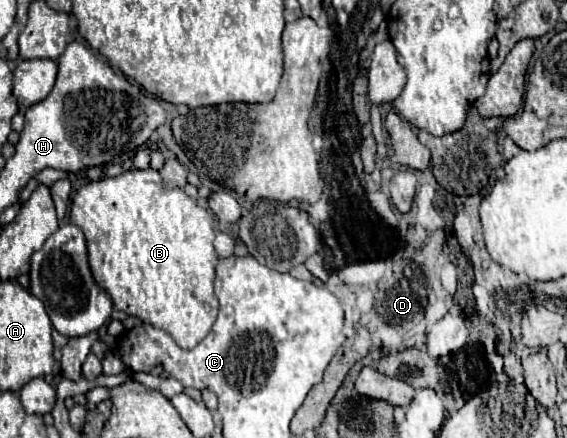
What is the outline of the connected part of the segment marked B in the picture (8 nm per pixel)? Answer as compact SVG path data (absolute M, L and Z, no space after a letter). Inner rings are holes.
M130 169L118 177L104 177L104 179L98 179L98 181L92 181L92 183L86 183L84 187L80 187L72 199L72 209L70 209L70 221L80 227L86 235L86 243L88 243L88 259L90 259L90 269L92 269L92 275L96 279L96 283L112 297L112 303L114 303L114 309L118 311L124 311L126 315L132 315L132 317L138 317L142 319L144 323L150 323L162 331L166 331L182 349L194 349L212 329L214 321L216 321L216 315L218 315L218 299L214 295L214 289L212 289L212 283L214 283L214 269L216 269L216 263L218 263L218 257L216 257L216 249L214 249L214 239L216 239L216 231L214 231L214 215L200 207L194 199L190 199L182 189L174 187L166 187L164 181L162 181L162 175L154 169Z

